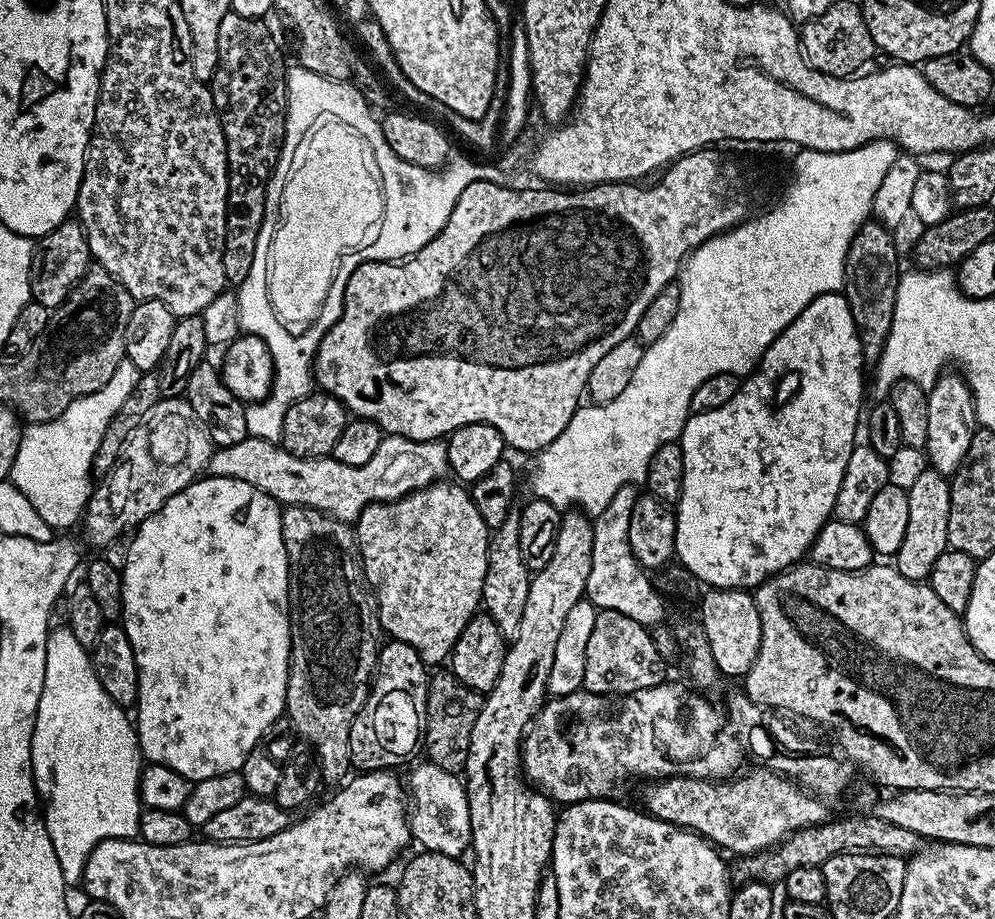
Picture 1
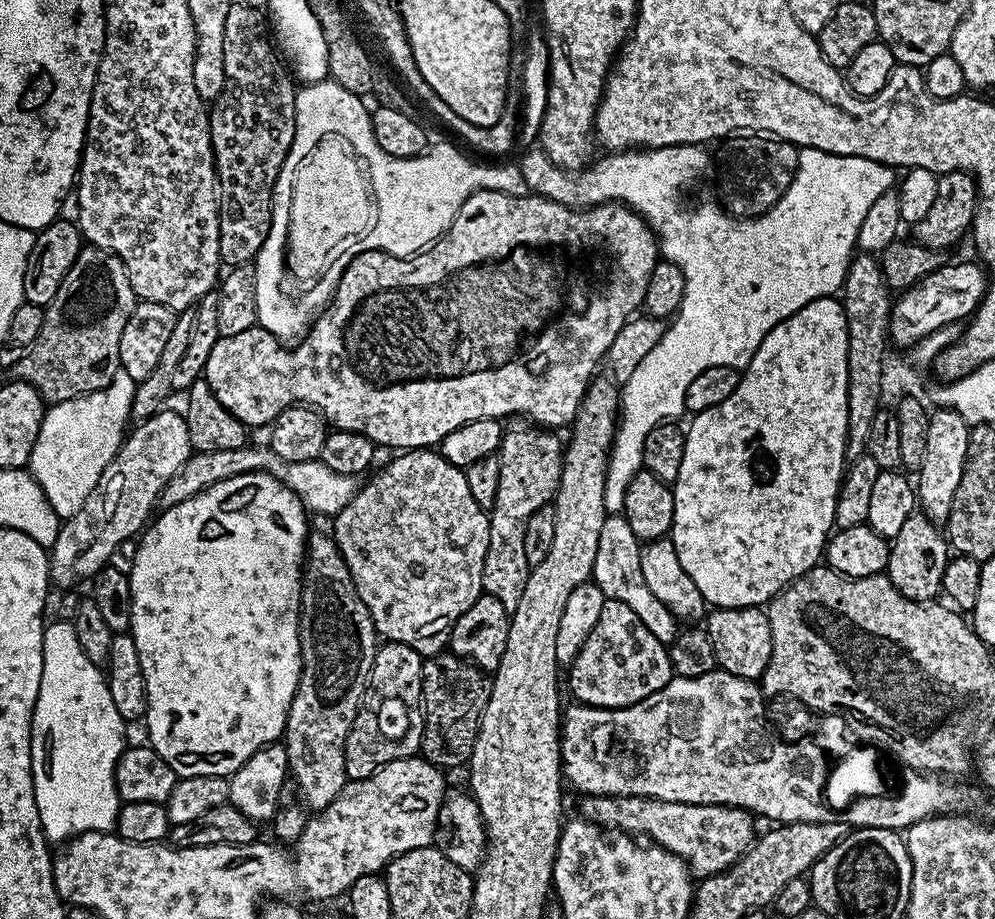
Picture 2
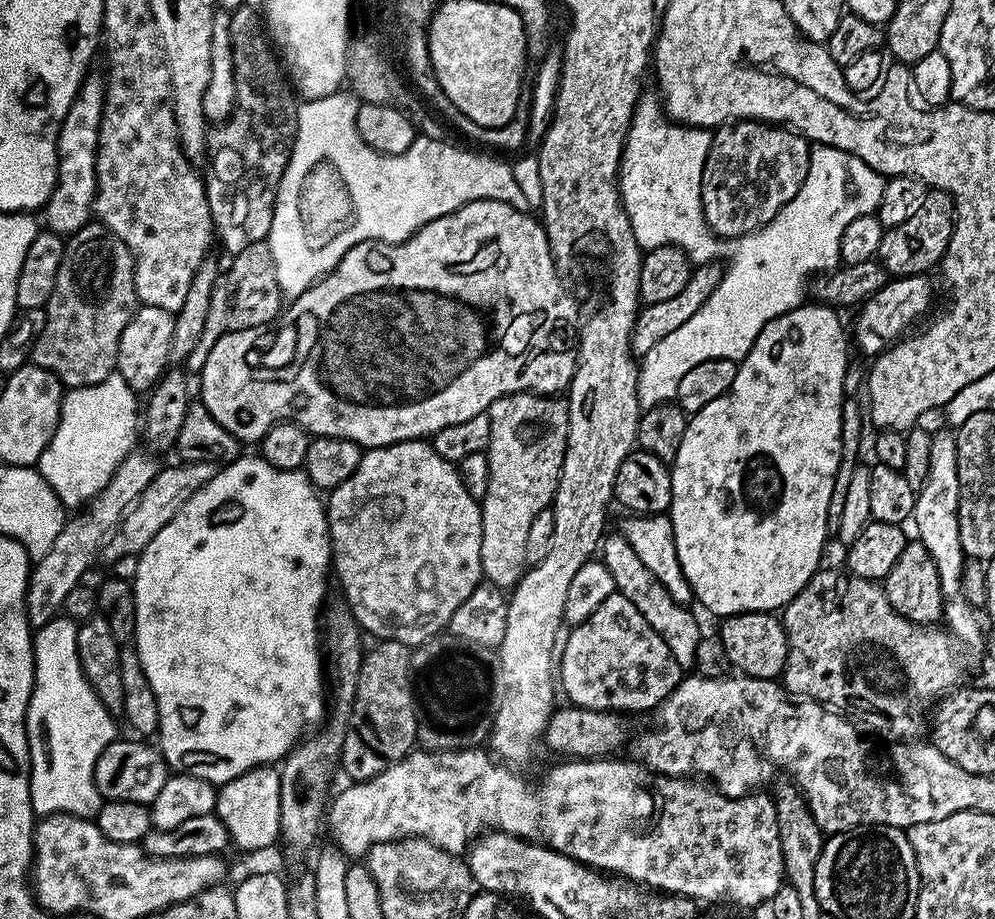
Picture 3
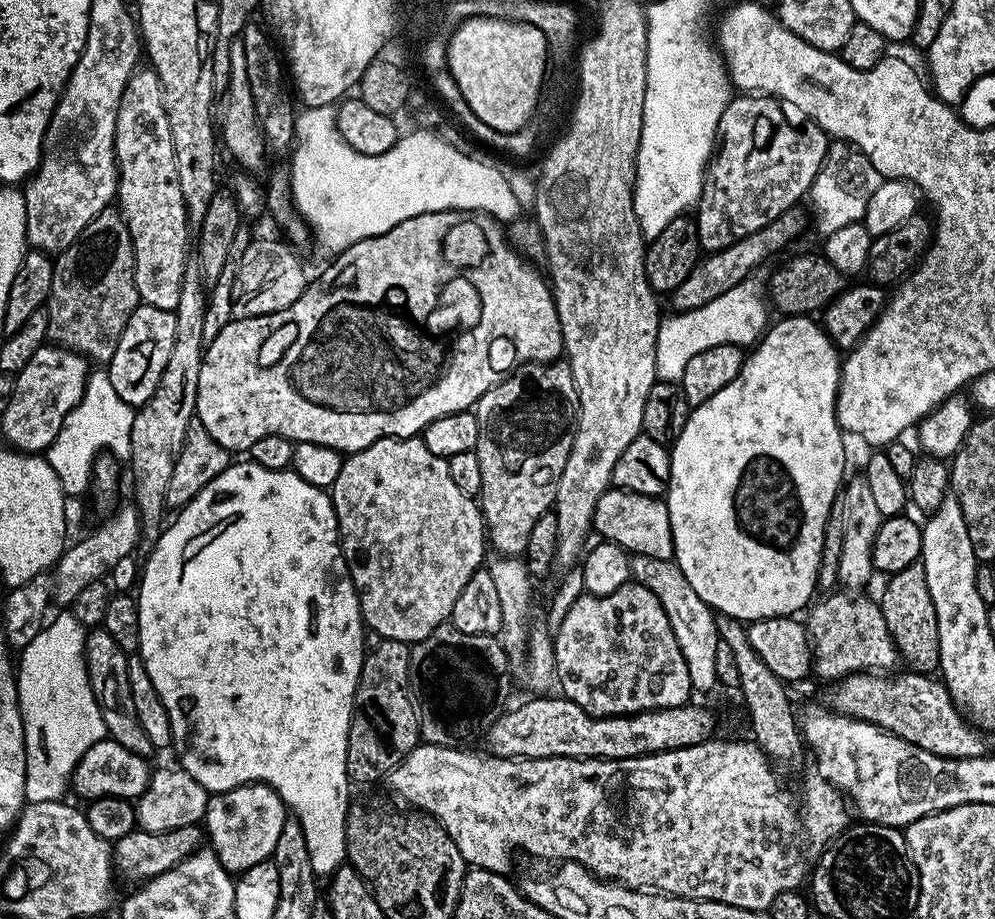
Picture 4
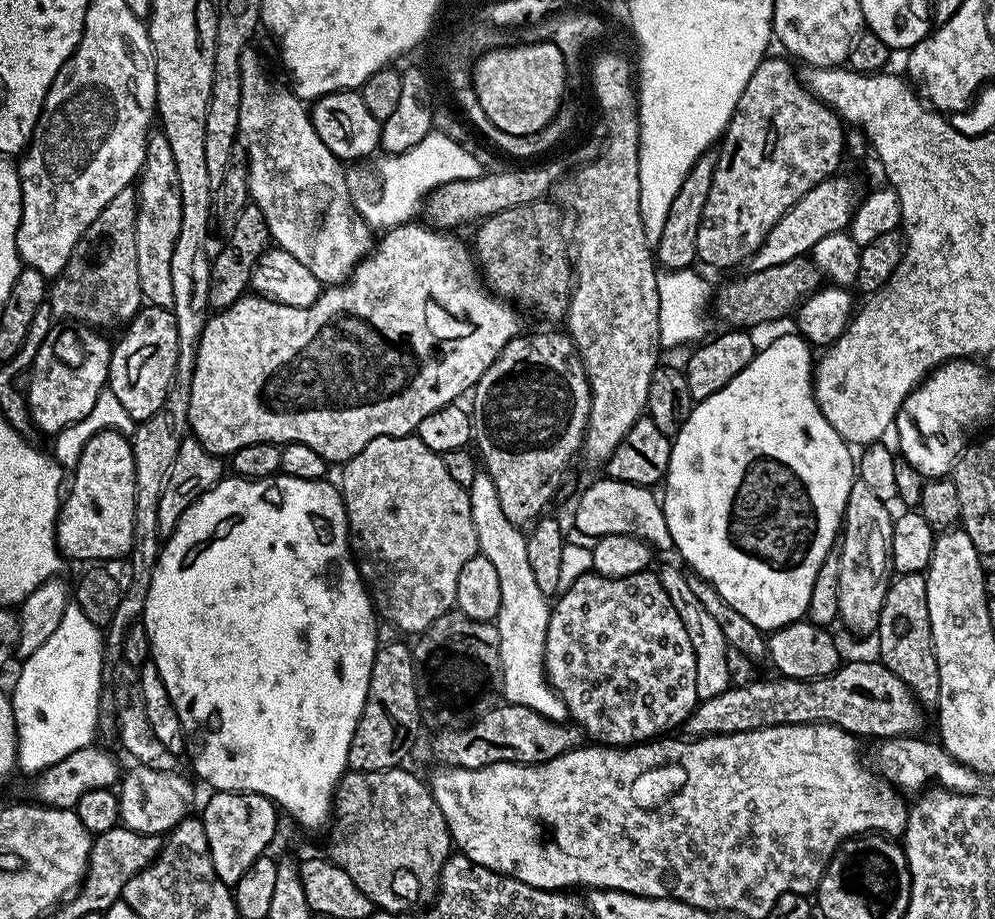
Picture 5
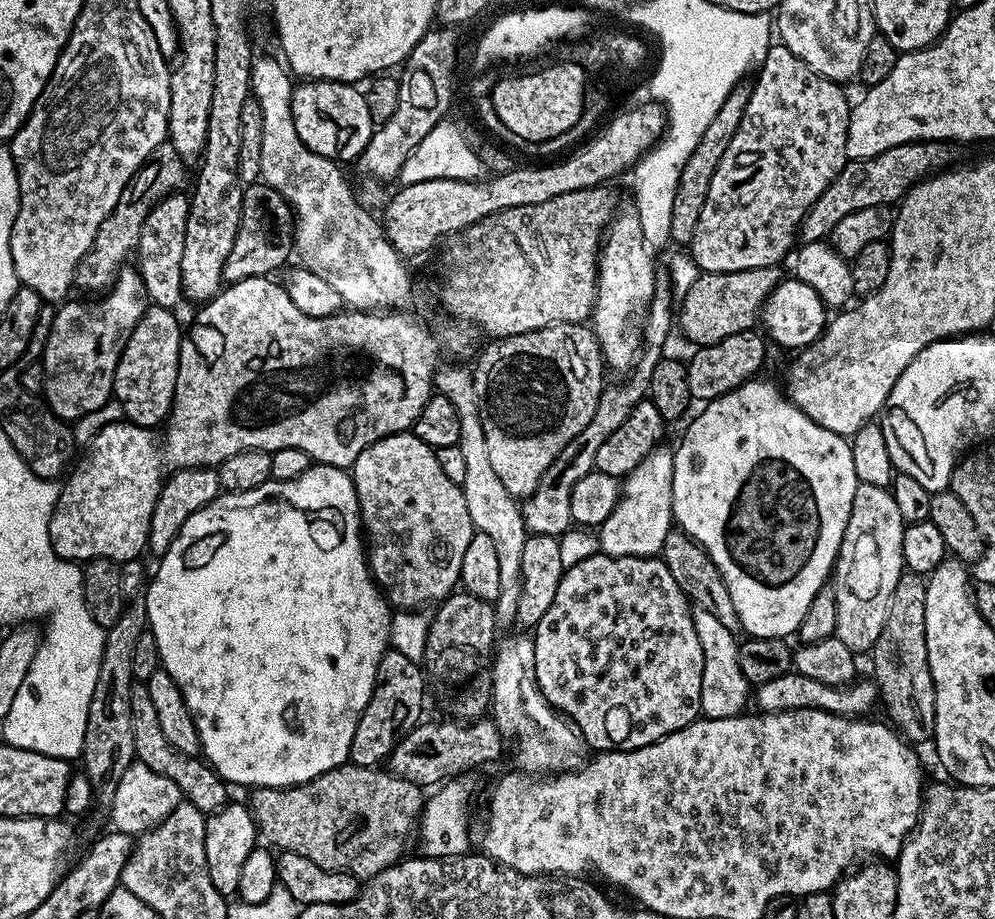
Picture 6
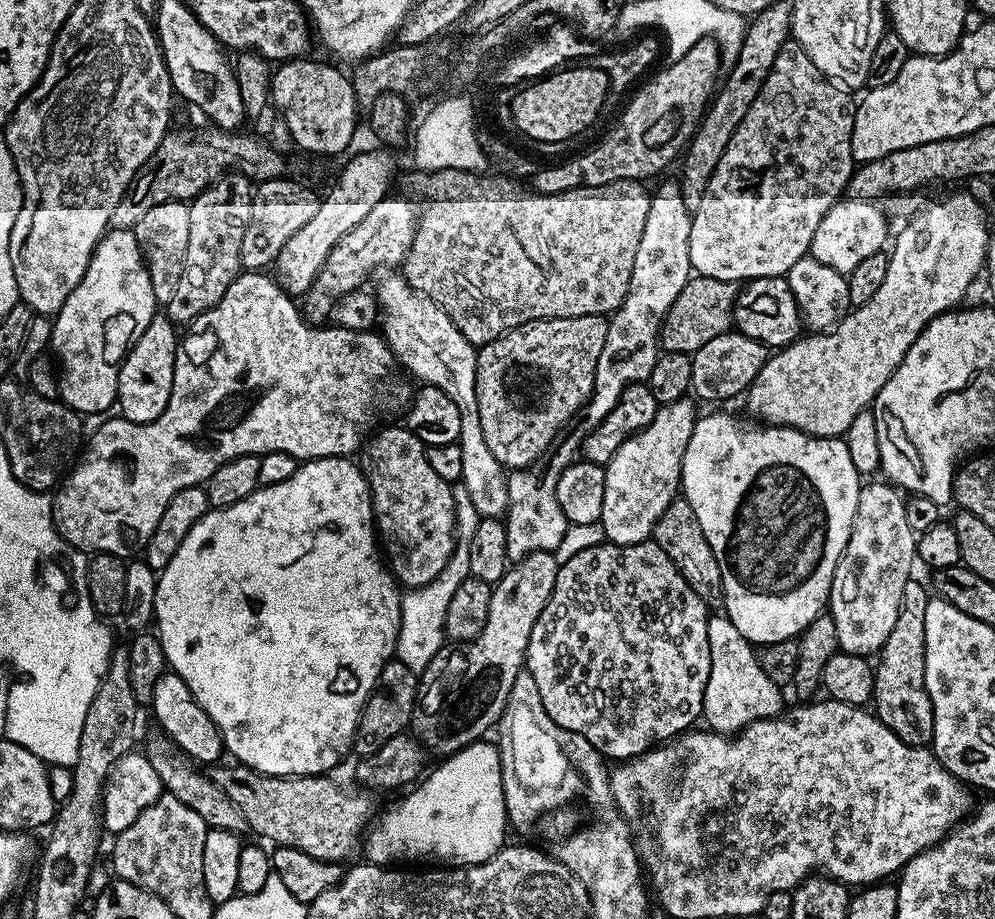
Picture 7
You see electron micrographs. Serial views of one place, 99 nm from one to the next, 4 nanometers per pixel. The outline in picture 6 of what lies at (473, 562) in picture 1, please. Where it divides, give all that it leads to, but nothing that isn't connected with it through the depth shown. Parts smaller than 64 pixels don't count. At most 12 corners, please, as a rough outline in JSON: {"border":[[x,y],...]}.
{"border":[[415,431],[352,464],[368,570],[396,610],[457,591],[464,489]]}

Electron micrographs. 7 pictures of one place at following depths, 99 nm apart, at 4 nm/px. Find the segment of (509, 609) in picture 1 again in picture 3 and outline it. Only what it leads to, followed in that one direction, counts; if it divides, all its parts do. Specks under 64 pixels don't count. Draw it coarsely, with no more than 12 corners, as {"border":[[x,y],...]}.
{"border":[[538,392],[488,407],[480,570],[511,590],[556,498],[568,406]]}

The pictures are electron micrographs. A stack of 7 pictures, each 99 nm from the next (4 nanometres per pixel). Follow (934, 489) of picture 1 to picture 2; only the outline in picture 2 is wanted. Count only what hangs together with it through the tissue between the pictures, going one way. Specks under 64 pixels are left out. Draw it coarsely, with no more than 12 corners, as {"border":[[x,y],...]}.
{"border":[[917,510],[891,537],[886,575],[907,600],[936,600],[945,533]]}

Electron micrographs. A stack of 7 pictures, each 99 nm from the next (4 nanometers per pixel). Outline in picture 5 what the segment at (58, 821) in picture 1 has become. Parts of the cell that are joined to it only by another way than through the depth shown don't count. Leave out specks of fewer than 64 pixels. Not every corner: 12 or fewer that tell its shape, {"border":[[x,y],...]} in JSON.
{"border":[[69,603],[19,666],[19,771],[97,739],[101,629]]}

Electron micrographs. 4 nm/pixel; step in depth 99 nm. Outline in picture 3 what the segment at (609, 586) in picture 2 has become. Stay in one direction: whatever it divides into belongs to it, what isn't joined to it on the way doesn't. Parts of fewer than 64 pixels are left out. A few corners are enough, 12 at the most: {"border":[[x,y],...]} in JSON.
{"border":[[619,534],[602,559],[621,592],[691,669],[702,637],[674,598]]}

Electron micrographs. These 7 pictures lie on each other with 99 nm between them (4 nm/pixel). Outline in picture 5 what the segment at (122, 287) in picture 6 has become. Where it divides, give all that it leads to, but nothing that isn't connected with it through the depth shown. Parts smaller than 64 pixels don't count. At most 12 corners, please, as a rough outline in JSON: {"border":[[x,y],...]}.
{"border":[[75,322],[34,354],[31,423],[58,433],[94,410],[113,345]]}

